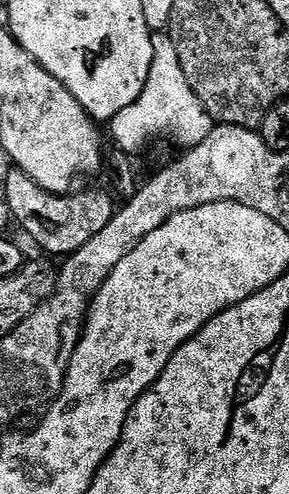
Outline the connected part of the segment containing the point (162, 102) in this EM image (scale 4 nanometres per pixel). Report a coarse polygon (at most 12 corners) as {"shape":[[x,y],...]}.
{"shape":[[153,35],[142,94],[110,122],[124,154],[159,136],[187,150],[214,127],[178,50]]}

